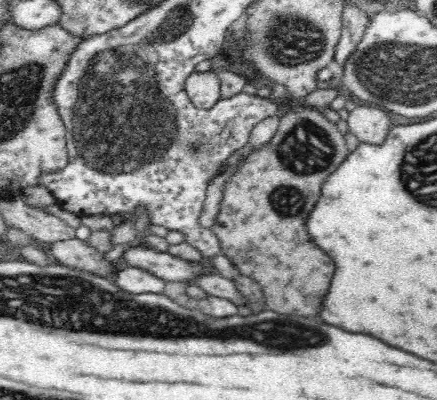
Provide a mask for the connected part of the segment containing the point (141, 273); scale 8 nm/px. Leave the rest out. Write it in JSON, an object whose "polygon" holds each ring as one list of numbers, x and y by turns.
{"polygon":[[129,266,117,273,113,283,129,293,157,292,165,289,166,280,157,277,155,274,137,266]]}

